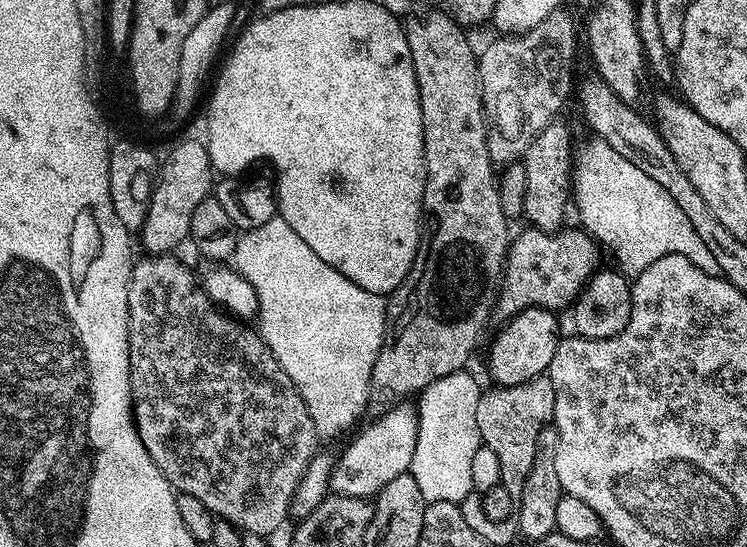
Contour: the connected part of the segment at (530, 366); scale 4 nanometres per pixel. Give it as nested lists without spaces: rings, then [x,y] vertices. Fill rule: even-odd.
[[[527,308],[511,320],[503,321],[501,328],[504,329],[493,338],[492,345],[488,348],[488,372],[492,375],[493,385],[501,388],[518,386],[518,382],[530,382],[530,378],[547,373],[550,362],[554,362],[554,350],[558,350],[562,339],[556,316],[557,313],[550,308]]]

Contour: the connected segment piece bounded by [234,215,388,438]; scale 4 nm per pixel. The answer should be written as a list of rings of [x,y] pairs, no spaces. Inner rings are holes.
[[[279,215],[270,218],[270,222],[265,222],[263,226],[247,229],[237,239],[234,267],[242,278],[246,278],[246,282],[250,282],[250,286],[254,286],[258,298],[260,337],[264,339],[266,346],[274,354],[274,358],[278,358],[278,366],[282,366],[282,370],[286,370],[286,374],[290,378],[290,382],[294,382],[298,394],[302,394],[302,402],[306,402],[306,410],[310,410],[310,418],[314,418],[317,437],[340,436],[347,428],[355,429],[361,423],[360,415],[370,408],[372,371],[374,362],[384,345],[384,330],[388,326],[388,305],[385,297],[374,294],[370,290],[362,290],[362,286],[350,282],[350,278],[343,276],[338,270],[334,270],[334,266],[322,262],[322,258],[318,258],[318,254],[314,254],[314,250],[310,250],[310,246],[306,246],[306,242],[302,242],[302,238],[298,238],[298,234],[294,234],[294,230],[290,230],[288,223]]]

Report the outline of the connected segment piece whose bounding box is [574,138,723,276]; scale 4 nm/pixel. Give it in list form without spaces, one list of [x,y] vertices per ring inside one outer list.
[[[592,138],[581,154],[579,151],[578,159],[575,161],[574,210],[575,208],[580,214],[581,222],[579,221],[579,223],[582,225],[583,231],[587,232],[597,245],[603,246],[605,249],[607,249],[606,247],[612,248],[613,258],[621,264],[617,265],[625,273],[641,272],[646,270],[646,266],[650,266],[650,262],[658,262],[658,258],[666,258],[666,254],[678,254],[690,258],[690,262],[706,274],[723,276],[722,266],[718,266],[718,262],[711,256],[706,242],[702,242],[702,238],[698,238],[698,234],[694,234],[694,226],[690,226],[690,221],[687,220],[686,214],[682,214],[682,210],[674,202],[674,198],[670,198],[670,194],[666,194],[666,190],[662,190],[662,186],[658,186],[658,182],[654,182],[654,178],[642,174],[642,170],[638,170],[638,166],[626,162],[626,158],[622,158],[622,154],[618,154],[612,147],[606,146],[606,142],[602,139]]]

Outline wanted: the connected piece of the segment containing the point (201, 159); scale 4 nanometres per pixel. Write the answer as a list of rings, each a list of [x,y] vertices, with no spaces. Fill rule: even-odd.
[[[184,140],[168,156],[168,161],[161,163],[156,177],[156,188],[150,198],[150,210],[146,214],[146,222],[138,233],[138,240],[144,243],[144,252],[148,254],[168,254],[180,243],[188,240],[190,230],[190,214],[194,214],[198,202],[202,202],[210,195],[214,188],[214,169],[208,157],[208,145],[196,140]]]

